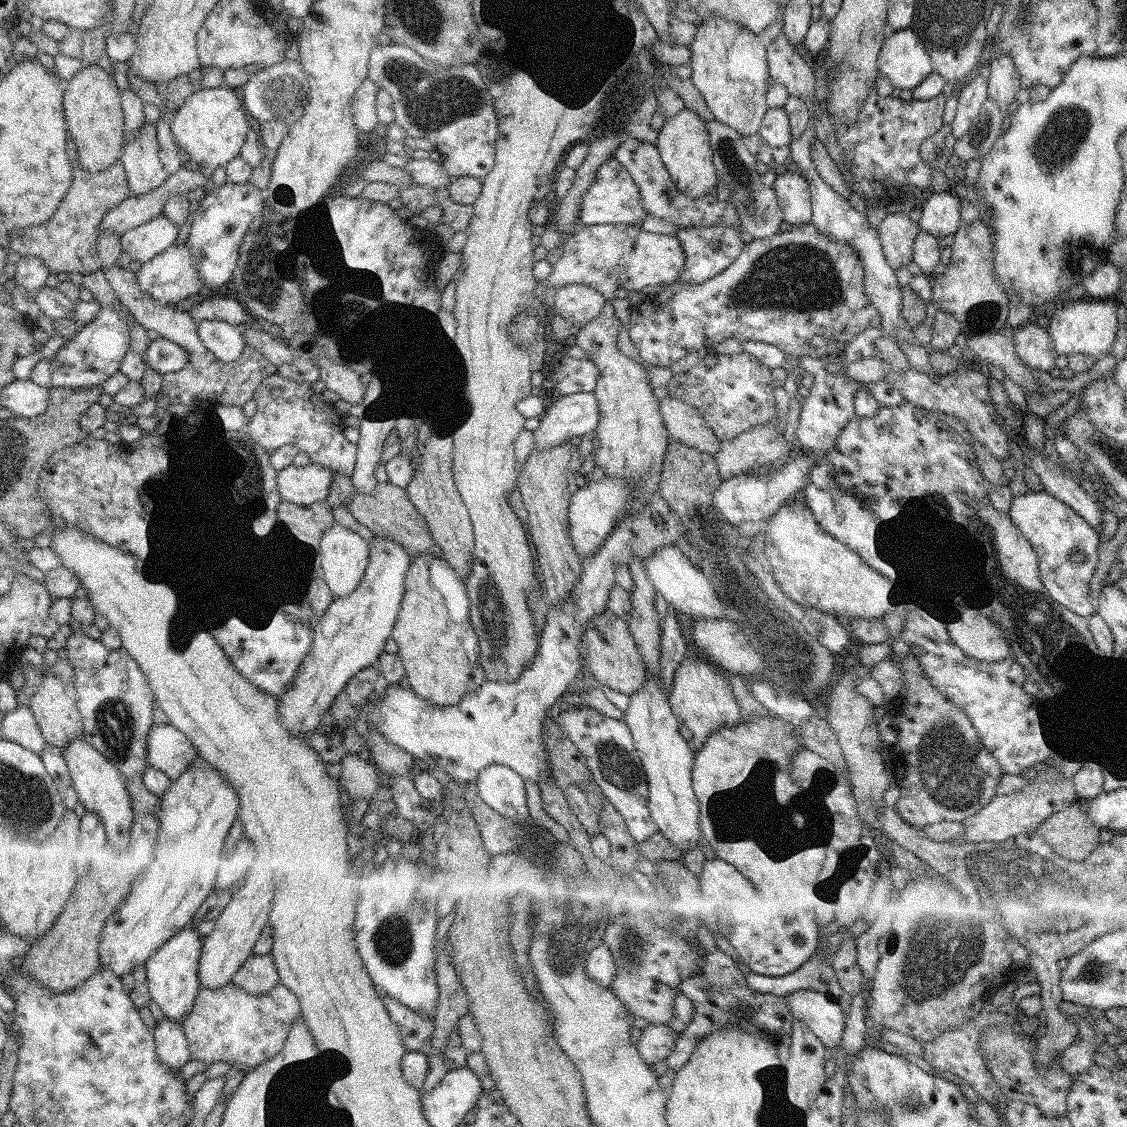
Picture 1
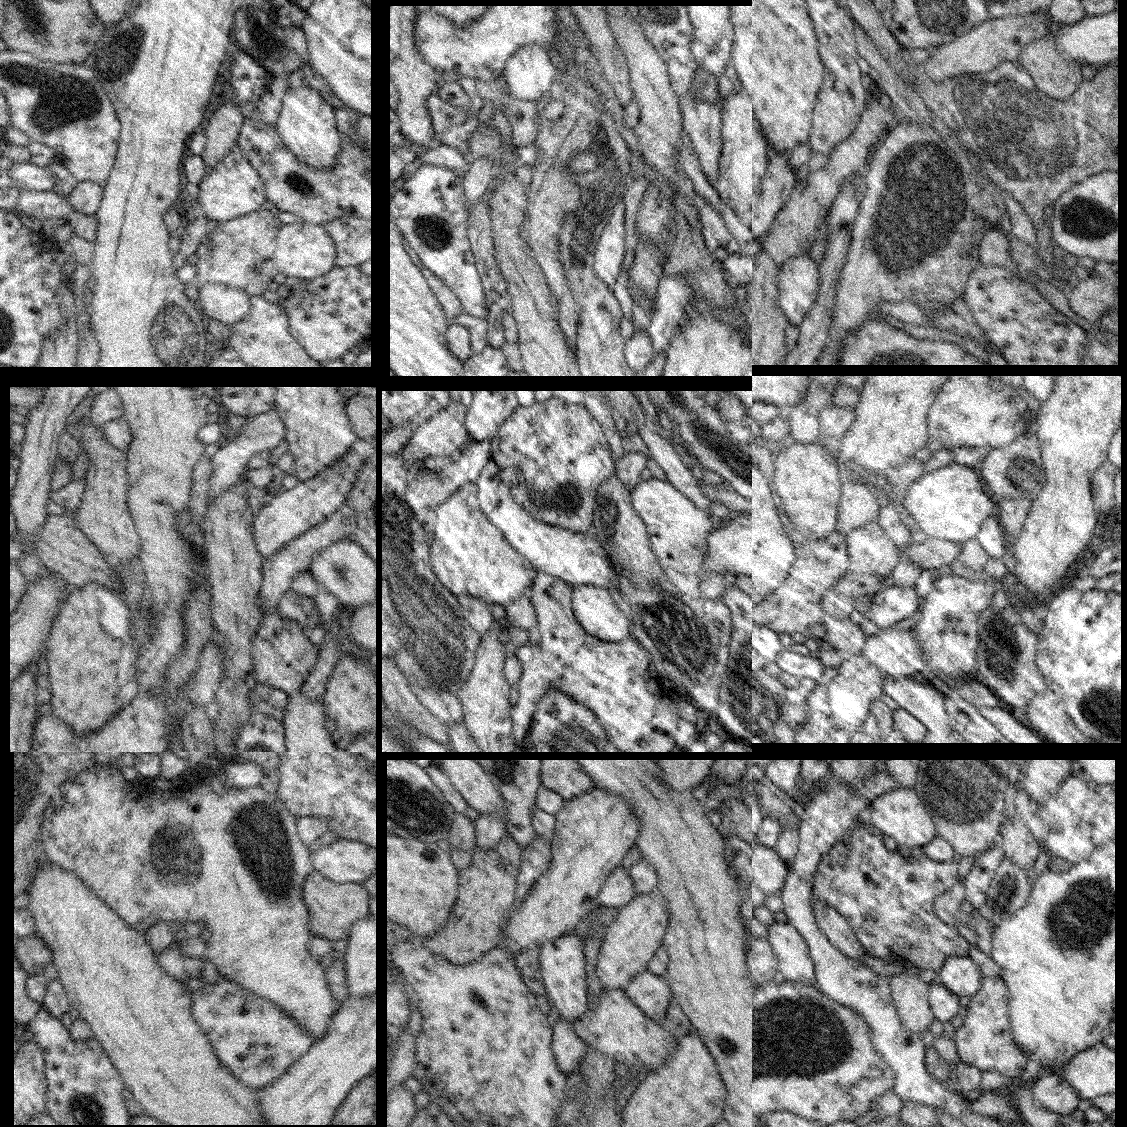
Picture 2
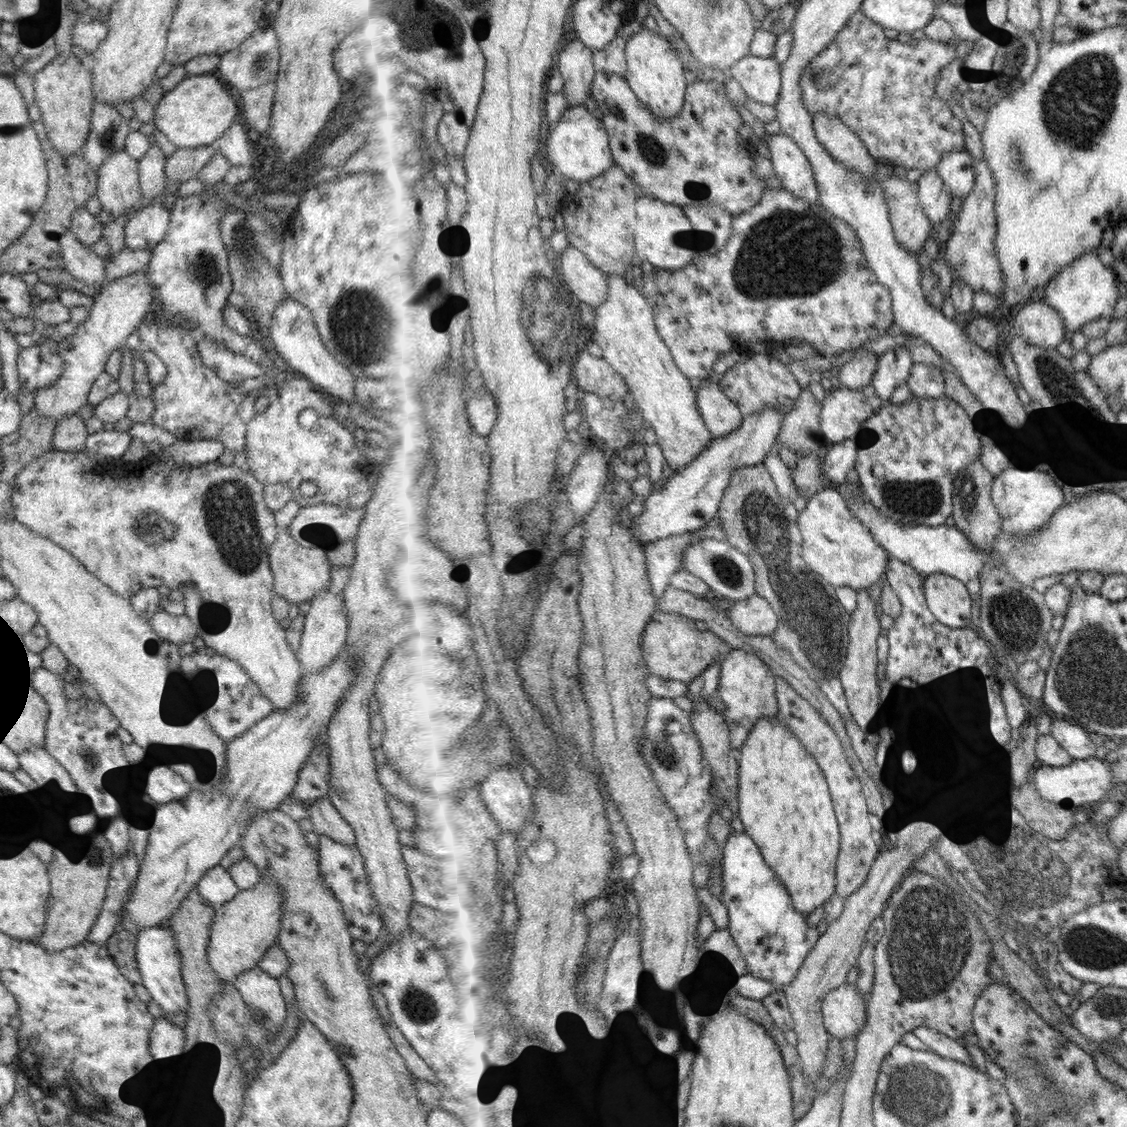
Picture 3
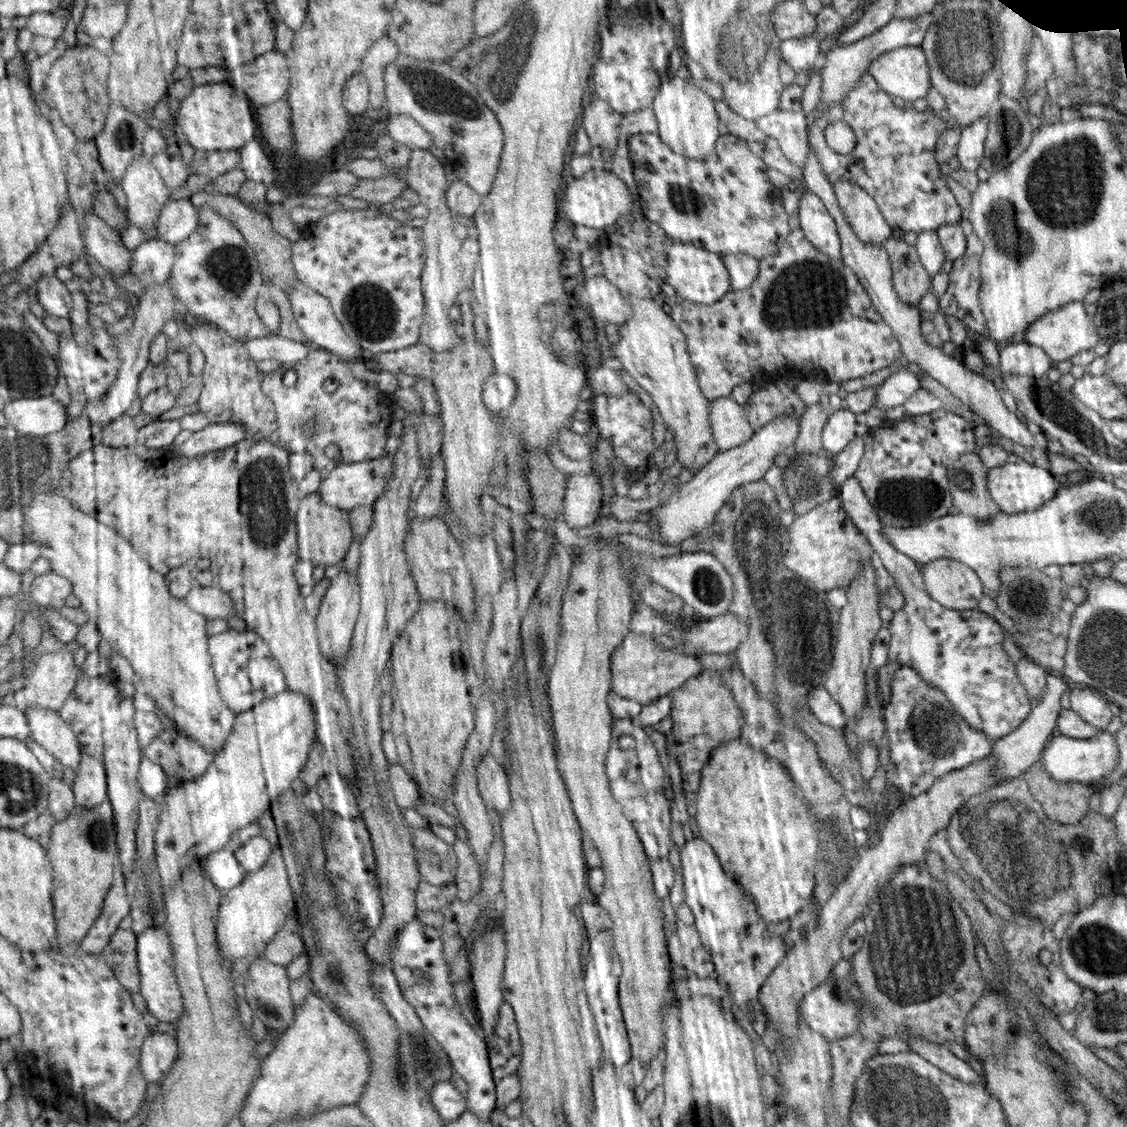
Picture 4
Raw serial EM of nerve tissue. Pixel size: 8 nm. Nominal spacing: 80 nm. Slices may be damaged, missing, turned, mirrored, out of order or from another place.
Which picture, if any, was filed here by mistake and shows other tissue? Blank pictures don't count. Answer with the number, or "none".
none

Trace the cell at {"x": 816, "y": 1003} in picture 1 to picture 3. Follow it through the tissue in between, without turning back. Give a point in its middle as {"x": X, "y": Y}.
{"x": 844, "y": 1010}

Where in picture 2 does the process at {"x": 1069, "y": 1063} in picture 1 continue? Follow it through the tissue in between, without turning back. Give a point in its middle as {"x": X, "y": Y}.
{"x": 1100, "y": 292}

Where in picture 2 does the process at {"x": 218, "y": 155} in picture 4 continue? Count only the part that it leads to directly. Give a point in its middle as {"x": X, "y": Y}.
{"x": 933, "y": 554}

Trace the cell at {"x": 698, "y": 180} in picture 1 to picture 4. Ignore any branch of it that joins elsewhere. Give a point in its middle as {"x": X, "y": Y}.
{"x": 687, "y": 120}

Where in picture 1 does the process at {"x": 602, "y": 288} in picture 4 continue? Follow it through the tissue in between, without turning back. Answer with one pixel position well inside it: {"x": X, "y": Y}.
{"x": 579, "y": 303}

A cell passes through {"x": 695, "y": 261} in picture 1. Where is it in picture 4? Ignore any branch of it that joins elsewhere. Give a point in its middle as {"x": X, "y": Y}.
{"x": 742, "y": 269}

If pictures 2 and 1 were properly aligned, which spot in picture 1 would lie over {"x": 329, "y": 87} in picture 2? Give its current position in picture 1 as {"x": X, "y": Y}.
{"x": 710, "y": 103}

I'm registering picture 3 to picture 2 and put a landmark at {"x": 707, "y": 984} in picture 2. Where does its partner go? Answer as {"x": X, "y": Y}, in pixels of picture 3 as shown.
{"x": 325, "y": 988}

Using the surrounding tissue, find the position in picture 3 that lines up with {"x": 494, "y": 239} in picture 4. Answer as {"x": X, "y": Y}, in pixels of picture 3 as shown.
{"x": 479, "y": 191}

